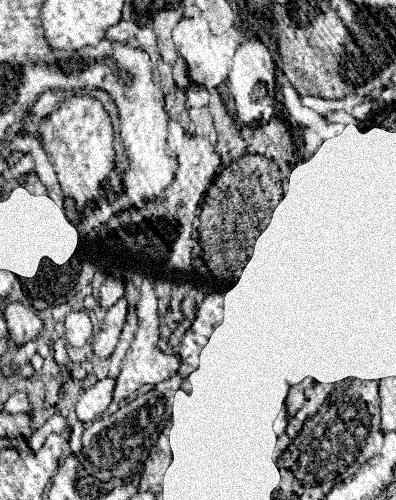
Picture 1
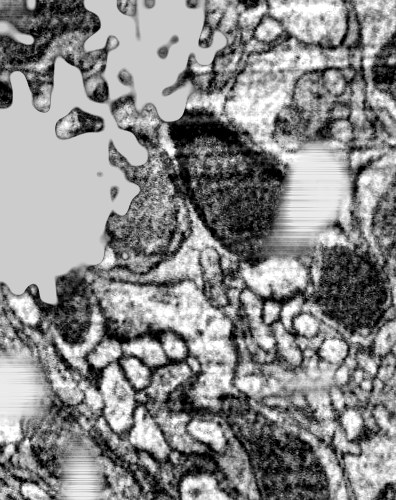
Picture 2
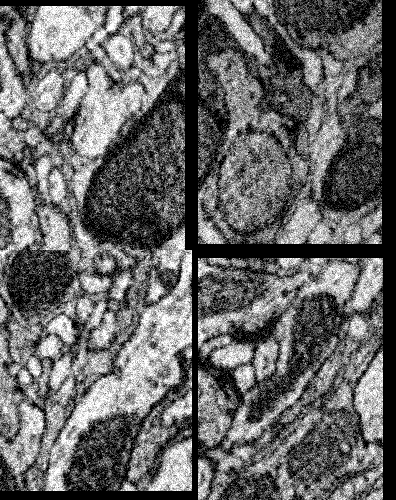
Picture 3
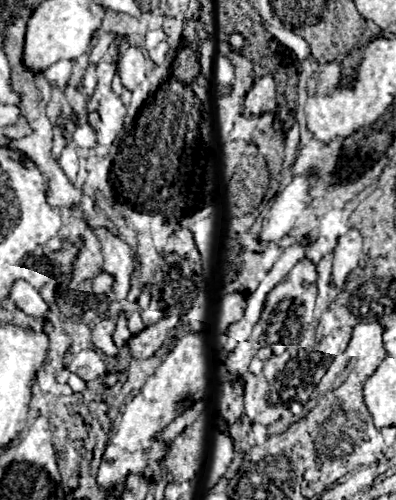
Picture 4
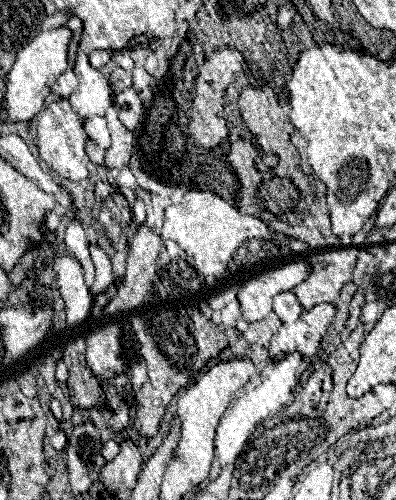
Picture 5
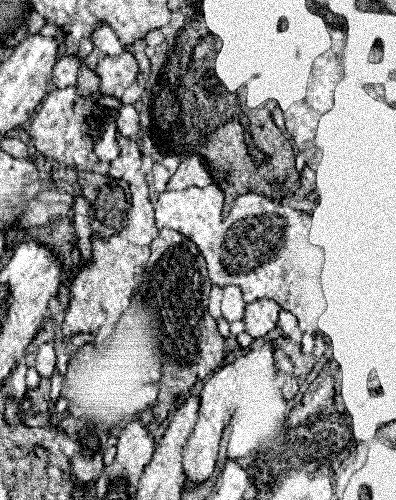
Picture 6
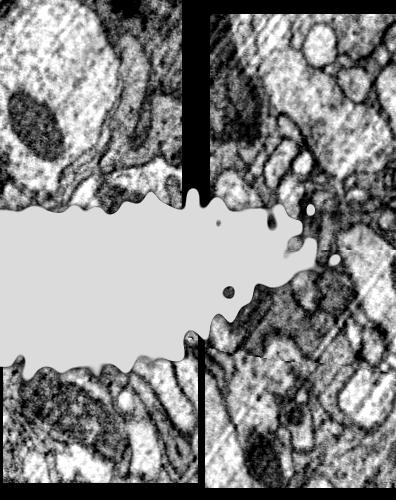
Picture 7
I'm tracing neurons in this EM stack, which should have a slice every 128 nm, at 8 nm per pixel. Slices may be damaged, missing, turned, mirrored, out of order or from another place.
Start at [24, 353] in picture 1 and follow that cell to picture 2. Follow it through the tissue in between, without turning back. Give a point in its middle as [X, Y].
[364, 362]

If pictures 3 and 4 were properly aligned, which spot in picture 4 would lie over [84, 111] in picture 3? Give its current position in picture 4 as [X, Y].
[97, 103]

